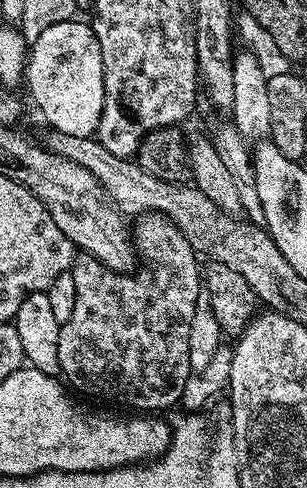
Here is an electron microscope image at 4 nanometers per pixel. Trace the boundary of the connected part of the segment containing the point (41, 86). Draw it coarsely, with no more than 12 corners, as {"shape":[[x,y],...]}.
{"shape":[[93,25],[32,40],[24,86],[46,126],[91,137],[104,108]]}

